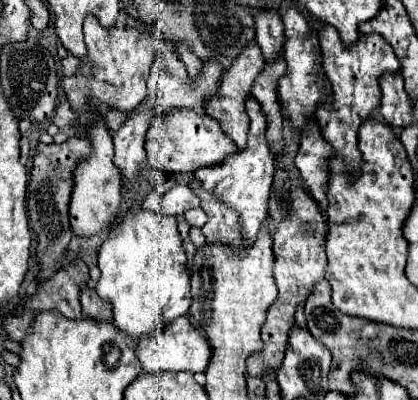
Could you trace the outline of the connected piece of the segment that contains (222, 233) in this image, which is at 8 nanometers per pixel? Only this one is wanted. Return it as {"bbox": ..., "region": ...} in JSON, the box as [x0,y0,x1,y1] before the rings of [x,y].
{"bbox":[189,178,239,248],"region":[[[191,178],[189,188],[201,198],[201,208],[205,210],[205,214],[209,218],[207,224],[201,228],[207,242],[209,244],[225,242],[225,244],[231,244],[233,248],[237,248],[239,246],[239,214],[231,206],[217,200],[215,194],[205,192],[201,188],[199,180]]]}

